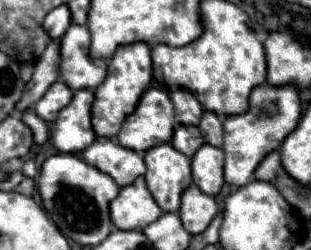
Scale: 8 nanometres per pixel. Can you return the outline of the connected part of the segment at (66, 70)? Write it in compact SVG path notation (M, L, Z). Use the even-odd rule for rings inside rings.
M71 24L61 38L61 80L71 90L97 88L103 82L103 72L107 72L107 60L89 58L91 36L87 26Z

